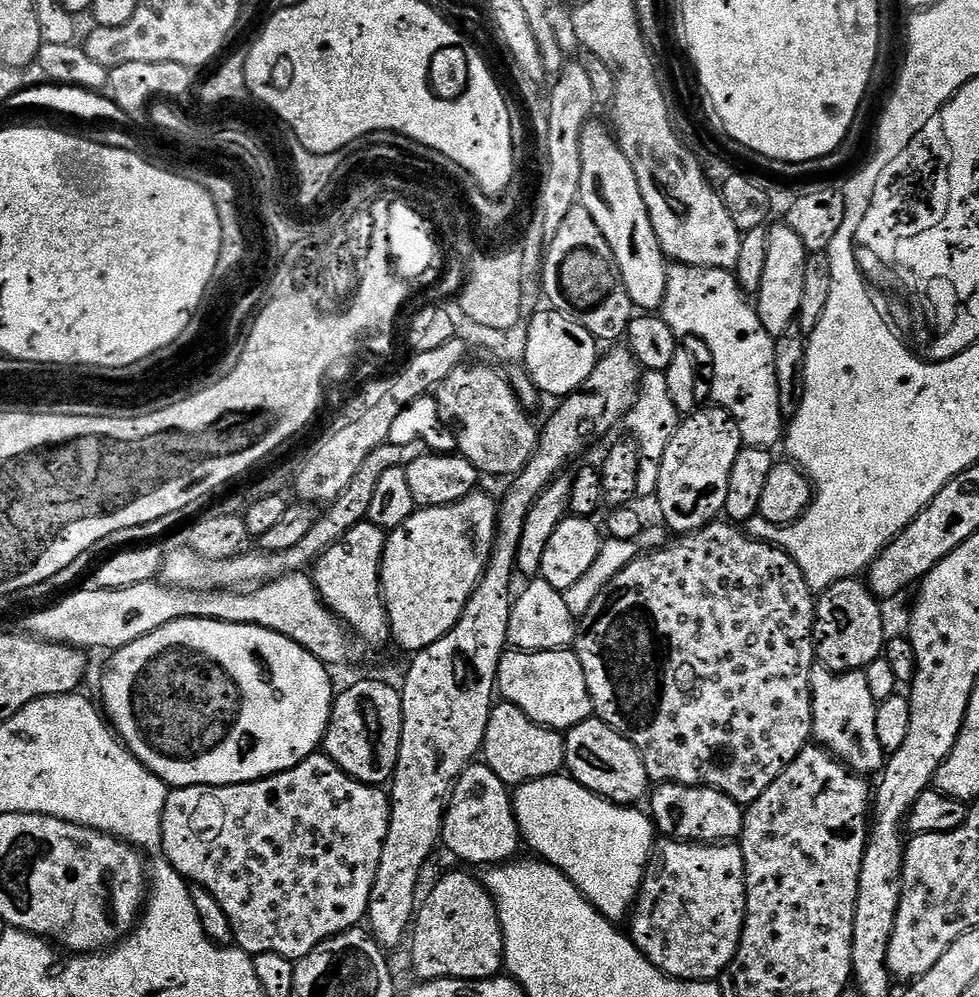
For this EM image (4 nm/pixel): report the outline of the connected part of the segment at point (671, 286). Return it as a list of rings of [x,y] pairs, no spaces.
[[[673,263],[666,278],[666,294],[662,305],[664,320],[678,338],[693,336],[708,347],[712,355],[712,400],[738,422],[740,439],[749,448],[775,449],[783,441],[786,419],[779,409],[778,378],[775,377],[775,344],[773,336],[762,326],[753,301],[740,287],[735,275],[727,268],[691,268]]]

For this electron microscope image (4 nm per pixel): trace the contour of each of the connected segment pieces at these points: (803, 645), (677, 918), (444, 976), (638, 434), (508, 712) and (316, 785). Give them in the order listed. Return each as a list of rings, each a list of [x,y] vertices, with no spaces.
[[[713,522],[704,528],[700,528],[697,532],[690,532],[679,537],[677,542],[669,543],[668,547],[660,548],[657,552],[650,552],[646,556],[640,556],[634,562],[630,562],[626,566],[626,570],[622,570],[622,574],[615,576],[610,583],[602,590],[602,594],[598,594],[598,598],[594,598],[594,606],[590,606],[590,610],[586,610],[586,614],[579,617],[576,626],[576,638],[574,641],[574,651],[578,662],[582,662],[582,674],[586,674],[586,686],[590,690],[590,698],[592,699],[593,713],[599,719],[605,720],[611,728],[618,730],[618,734],[625,736],[629,742],[640,751],[642,762],[646,766],[646,774],[649,781],[653,785],[657,784],[697,784],[698,786],[706,786],[707,788],[717,788],[722,790],[730,798],[734,798],[741,806],[752,804],[758,798],[762,798],[770,782],[774,782],[774,778],[778,778],[778,774],[782,774],[782,770],[786,766],[790,766],[790,762],[794,762],[794,758],[798,758],[798,754],[802,754],[804,748],[809,747],[810,741],[813,739],[812,734],[812,670],[817,663],[816,646],[812,639],[812,629],[816,627],[816,600],[814,593],[809,588],[806,578],[802,574],[802,570],[798,570],[798,566],[794,562],[794,558],[790,558],[790,554],[782,548],[776,547],[775,544],[767,544],[761,540],[756,540],[743,527],[737,526],[731,522]]]
[[[664,838],[653,847],[644,871],[640,895],[630,913],[630,935],[636,949],[659,972],[665,972],[676,980],[715,981],[728,969],[740,945],[745,902],[744,859],[739,843],[689,844],[686,840]]]
[[[448,872],[432,889],[428,892],[428,897],[423,897],[422,903],[419,905],[418,911],[414,916],[414,923],[410,928],[410,944],[412,940],[412,968],[420,975],[421,981],[426,980],[489,980],[491,976],[501,975],[504,968],[504,935],[502,934],[502,926],[500,925],[500,915],[496,909],[496,901],[493,900],[491,892],[486,891],[483,883],[479,879],[476,880],[468,872]]]
[[[645,371],[641,375],[640,391],[636,396],[634,406],[627,412],[623,425],[627,426],[628,433],[639,450],[638,477],[636,495],[641,499],[653,497],[657,490],[658,476],[661,474],[662,458],[665,457],[666,446],[670,438],[680,427],[682,414],[674,406],[667,389],[666,376],[660,371]]]
[[[500,702],[493,707],[490,722],[486,726],[482,760],[509,786],[555,776],[565,767],[564,736],[557,729],[547,728],[526,718],[518,706]]]
[[[313,754],[290,770],[276,772],[273,776],[249,784],[226,786],[195,784],[189,788],[172,788],[166,798],[166,806],[162,810],[160,848],[163,859],[170,862],[170,866],[179,876],[214,894],[218,906],[222,906],[222,910],[226,910],[226,918],[230,918],[235,947],[241,948],[251,957],[258,954],[282,954],[282,958],[298,962],[306,958],[306,954],[310,954],[310,950],[314,950],[322,942],[341,936],[343,932],[353,931],[359,925],[356,923],[359,920],[361,923],[367,917],[370,894],[374,886],[374,878],[378,874],[378,862],[382,858],[382,846],[386,842],[391,813],[390,796],[383,787],[358,782],[347,776],[328,756]]]

